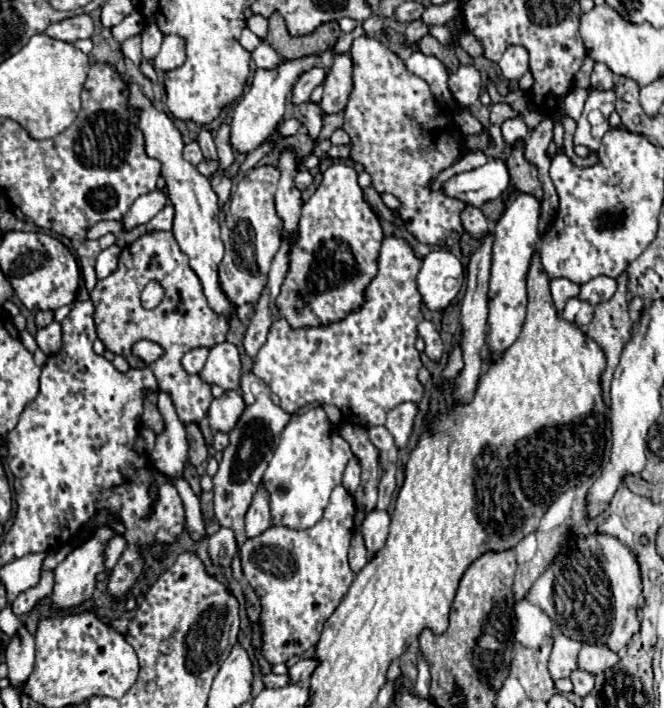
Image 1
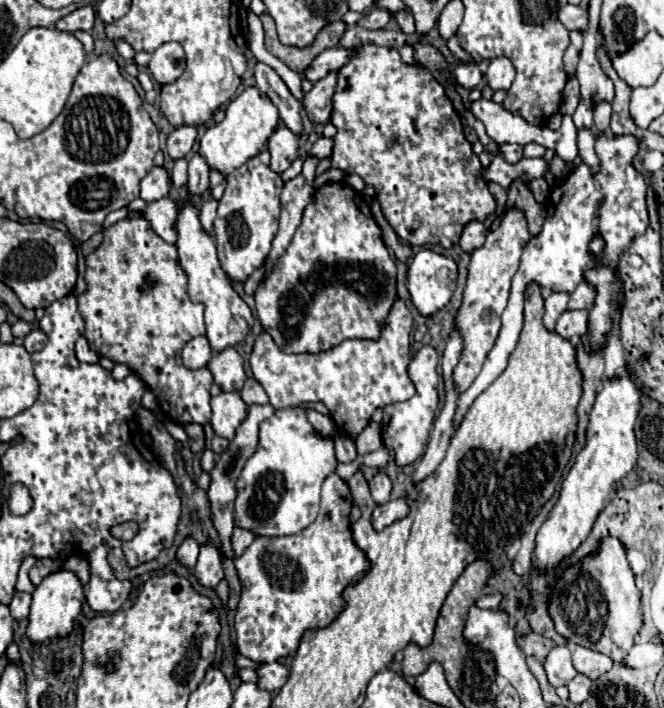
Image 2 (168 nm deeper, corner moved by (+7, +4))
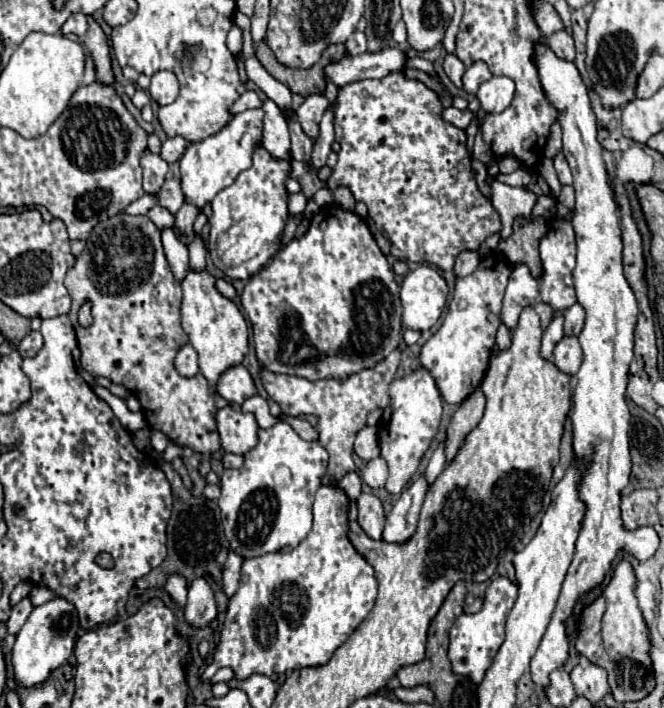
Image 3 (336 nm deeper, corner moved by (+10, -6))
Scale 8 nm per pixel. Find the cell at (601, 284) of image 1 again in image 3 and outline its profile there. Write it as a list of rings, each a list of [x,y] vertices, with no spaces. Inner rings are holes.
[[[573,304],[563,314],[565,314],[565,334],[579,336],[581,328],[583,328],[583,322],[585,322],[585,310],[583,310],[583,306],[581,304]]]

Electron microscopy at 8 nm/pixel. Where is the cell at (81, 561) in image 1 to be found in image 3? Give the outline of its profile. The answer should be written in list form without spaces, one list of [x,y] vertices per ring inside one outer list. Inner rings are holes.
[[[53,598],[43,606],[35,606],[27,622],[17,634],[15,646],[11,650],[11,662],[15,668],[15,678],[21,686],[35,686],[43,682],[51,670],[59,668],[73,652],[77,640],[79,620],[77,610],[71,602],[63,598]]]

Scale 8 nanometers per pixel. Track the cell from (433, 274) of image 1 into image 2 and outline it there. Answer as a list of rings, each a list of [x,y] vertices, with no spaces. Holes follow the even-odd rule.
[[[428,248],[420,250],[408,264],[408,292],[422,316],[442,310],[456,290],[456,262]]]

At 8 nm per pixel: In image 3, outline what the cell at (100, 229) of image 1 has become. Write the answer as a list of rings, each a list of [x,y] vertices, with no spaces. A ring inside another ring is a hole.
[[[159,204],[153,206],[153,208],[147,212],[147,216],[159,226],[159,230],[161,230],[161,226],[173,226],[173,222],[175,222],[175,216],[173,216],[171,212],[167,212],[165,208],[161,208]]]

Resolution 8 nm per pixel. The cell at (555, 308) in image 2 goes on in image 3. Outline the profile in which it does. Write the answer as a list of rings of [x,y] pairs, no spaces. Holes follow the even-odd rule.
[[[555,310],[553,312],[553,320],[549,322],[549,326],[543,332],[543,342],[541,342],[541,356],[543,358],[551,358],[555,344],[563,338],[563,312]]]

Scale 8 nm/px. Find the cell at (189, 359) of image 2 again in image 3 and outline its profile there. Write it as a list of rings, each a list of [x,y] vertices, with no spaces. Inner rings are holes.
[[[185,344],[175,356],[175,368],[185,378],[191,378],[191,376],[195,376],[199,372],[199,364],[197,362],[199,362],[197,360],[197,352],[195,352],[195,348],[191,344]]]

